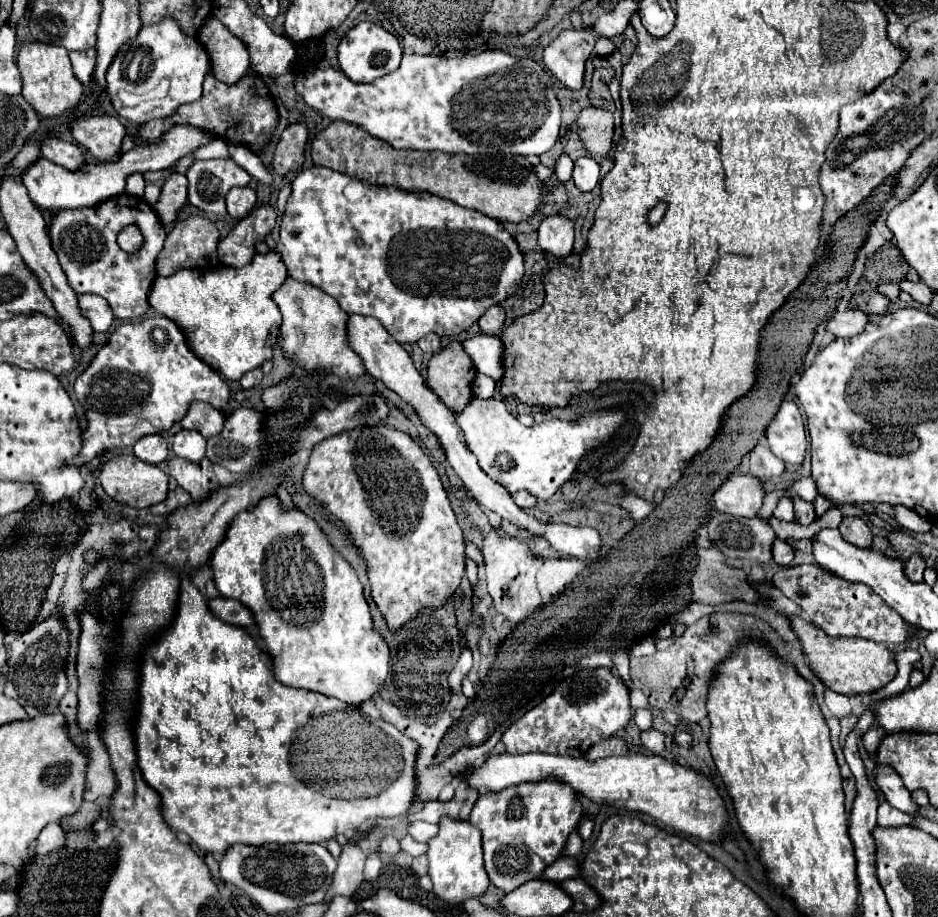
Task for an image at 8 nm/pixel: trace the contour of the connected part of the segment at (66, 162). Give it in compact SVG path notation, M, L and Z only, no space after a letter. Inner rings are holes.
M46 137L40 143L40 155L56 165L62 165L66 169L78 169L80 163L84 163L84 153L72 143L58 137Z

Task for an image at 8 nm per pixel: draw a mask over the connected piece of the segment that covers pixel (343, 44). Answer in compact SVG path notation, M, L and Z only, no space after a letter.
M362 21L356 27L352 27L338 45L340 71L354 83L372 83L376 79L396 71L400 65L400 59L402 59L402 47L400 47L398 39L392 33L388 33L384 27L380 27L372 21Z

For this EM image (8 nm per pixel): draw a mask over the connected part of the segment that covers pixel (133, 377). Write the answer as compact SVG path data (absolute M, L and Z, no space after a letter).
M168 317L116 327L88 369L76 377L74 393L86 411L86 429L82 449L70 467L84 467L106 451L134 447L144 435L172 429L194 401L224 409L230 399L228 383L188 349L182 331Z

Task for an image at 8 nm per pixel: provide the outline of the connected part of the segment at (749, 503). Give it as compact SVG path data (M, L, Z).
M730 475L714 493L712 509L734 517L754 517L764 501L764 491L752 475Z

